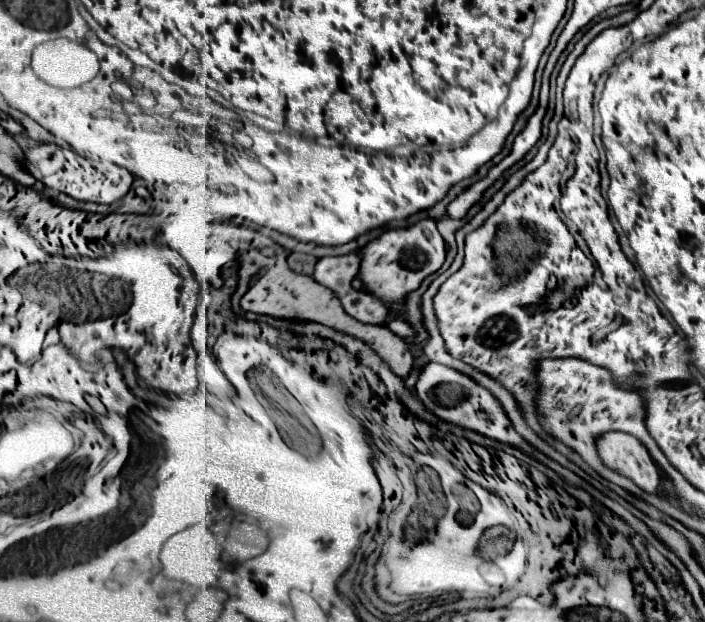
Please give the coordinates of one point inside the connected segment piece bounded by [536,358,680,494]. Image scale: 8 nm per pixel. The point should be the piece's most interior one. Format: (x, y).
(582, 403)

